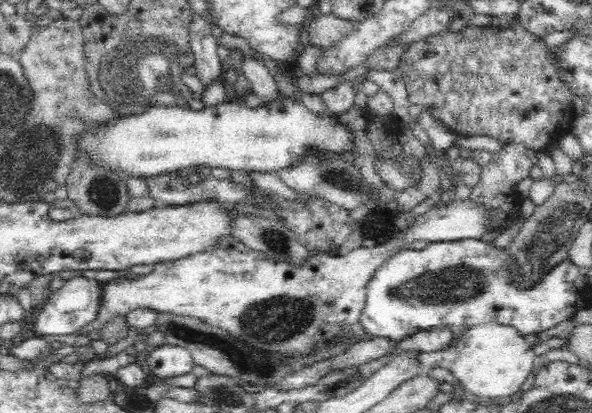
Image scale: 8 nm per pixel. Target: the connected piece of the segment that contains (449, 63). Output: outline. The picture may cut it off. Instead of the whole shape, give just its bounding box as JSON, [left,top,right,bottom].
[395,20,575,152]

